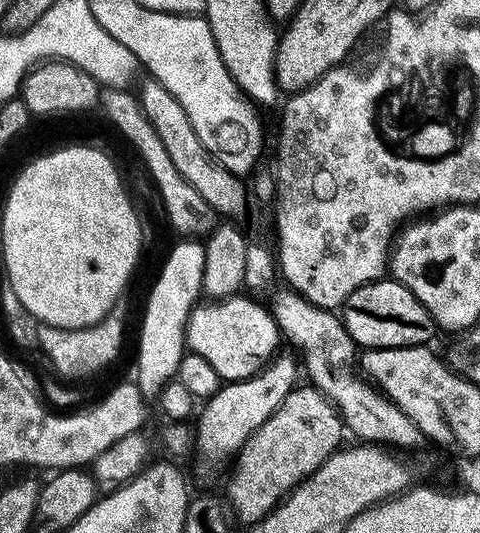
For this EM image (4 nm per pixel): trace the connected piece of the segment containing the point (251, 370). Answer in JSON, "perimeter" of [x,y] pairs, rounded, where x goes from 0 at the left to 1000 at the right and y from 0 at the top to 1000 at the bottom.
{"perimeter":[[[506,557],[425,565],[408,572],[390,602],[388,655],[400,664],[423,668],[469,717],[498,717],[529,707],[583,655],[581,610],[565,595],[563,580],[554,572],[538,574],[523,559]]]}

